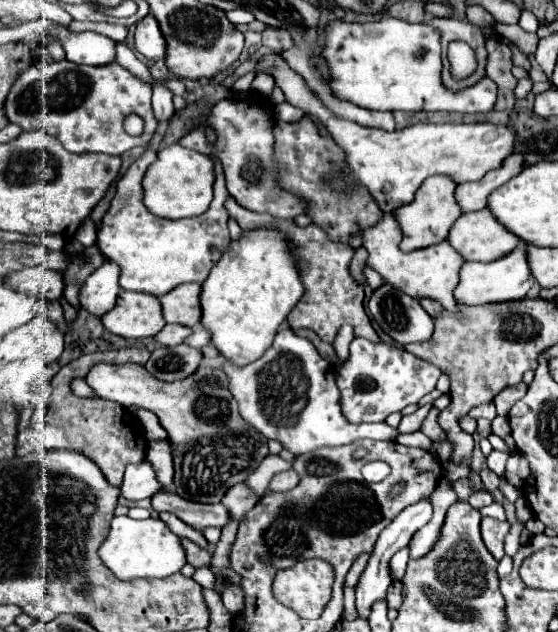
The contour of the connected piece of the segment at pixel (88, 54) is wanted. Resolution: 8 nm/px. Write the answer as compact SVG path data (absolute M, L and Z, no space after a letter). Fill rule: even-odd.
M50 26L50 34L56 34L66 50L66 60L74 64L108 64L116 58L114 40L98 34L98 32L68 32L64 26Z

